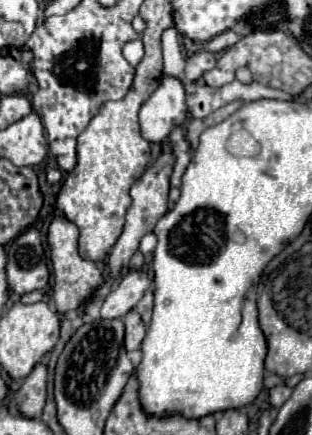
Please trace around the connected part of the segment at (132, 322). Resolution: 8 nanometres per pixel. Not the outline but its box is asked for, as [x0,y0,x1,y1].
[123,311,145,351]

